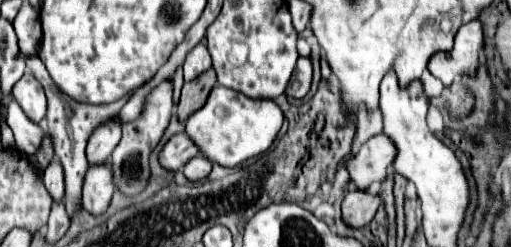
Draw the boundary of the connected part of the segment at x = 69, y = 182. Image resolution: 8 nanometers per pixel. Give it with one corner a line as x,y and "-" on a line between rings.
30,57
26,59
28,71
42,83
46,97
48,97
48,131
54,137
54,157
60,159
62,167
64,167
64,175
66,175
66,209
68,215
72,215
78,207
80,207
80,191
82,191
82,181
84,181
84,173
88,169
88,161
86,161
86,143
88,137
92,135
92,131
98,127
98,123
110,119
112,115
116,115
126,99
118,99
114,103
104,103
104,105
90,105
90,103
78,103
74,99
70,99
66,93
62,93
56,83
50,79
46,67
42,65
42,61
38,57

